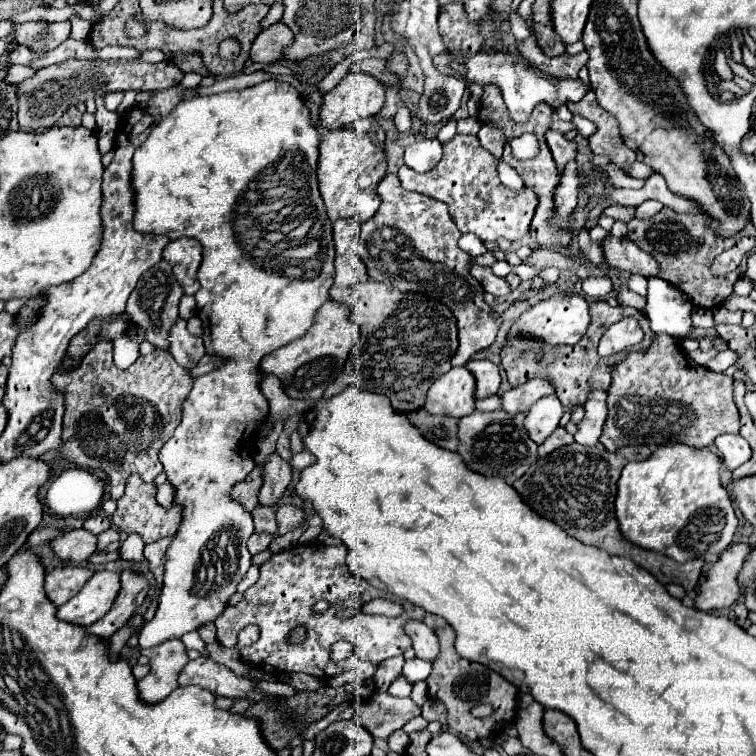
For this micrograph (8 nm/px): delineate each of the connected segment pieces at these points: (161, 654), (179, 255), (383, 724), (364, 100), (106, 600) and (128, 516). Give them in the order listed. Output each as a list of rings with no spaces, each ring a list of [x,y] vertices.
[[[175,638],[153,648],[141,648],[141,654],[149,658],[149,674],[137,680],[139,698],[147,704],[157,704],[165,700],[179,684],[177,672],[187,664],[185,644]]]
[[[179,238],[167,244],[163,258],[173,266],[177,282],[183,286],[185,294],[195,294],[199,290],[197,268],[201,264],[201,244],[193,238]]]
[[[375,694],[369,702],[359,706],[353,720],[361,724],[373,738],[389,738],[421,710],[409,698],[393,698],[389,694]]]
[[[349,72],[331,92],[323,94],[323,100],[319,106],[319,124],[325,130],[339,130],[353,124],[355,120],[365,120],[375,116],[383,108],[385,90],[387,88],[383,88],[383,84],[379,84],[379,80],[375,80],[373,76]]]
[[[107,570],[97,572],[87,580],[87,584],[79,590],[77,596],[73,596],[67,604],[57,608],[55,616],[69,624],[87,628],[109,612],[117,594],[119,574]]]
[[[131,474],[125,484],[125,494],[117,500],[117,510],[111,516],[111,520],[113,520],[113,524],[117,524],[117,530],[121,530],[125,534],[139,534],[145,544],[151,544],[151,542],[157,542],[159,538],[173,536],[177,532],[181,512],[175,506],[163,508],[163,506],[155,504],[155,486],[139,480],[139,476]]]

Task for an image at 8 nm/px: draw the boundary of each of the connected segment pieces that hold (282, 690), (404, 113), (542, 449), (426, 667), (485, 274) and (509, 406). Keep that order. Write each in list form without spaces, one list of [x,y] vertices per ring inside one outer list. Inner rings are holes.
[[[257,682],[257,686],[259,686],[259,690],[263,690],[263,692],[267,692],[267,694],[275,694],[275,696],[295,696],[297,694],[297,690],[293,688],[293,686],[289,686],[289,684],[285,684],[285,682]]]
[[[401,107],[396,112],[393,120],[399,132],[405,132],[405,130],[409,130],[413,122],[410,111],[407,107]]]
[[[557,428],[541,446],[539,446],[539,458],[545,458],[547,454],[551,454],[553,450],[565,446],[565,444],[573,444],[573,436],[565,430],[565,428]]]
[[[423,658],[405,660],[403,672],[401,672],[401,676],[403,676],[407,682],[411,682],[411,684],[415,684],[415,682],[419,682],[419,680],[425,680],[429,674],[431,674],[431,662],[427,662],[427,660],[423,660]]]
[[[473,266],[469,272],[471,272],[471,276],[473,276],[477,282],[481,282],[483,290],[489,292],[489,294],[493,294],[493,296],[505,296],[505,294],[511,292],[511,290],[509,290],[509,284],[507,284],[503,278],[495,276],[495,274],[491,272],[491,268]]]
[[[529,380],[527,384],[521,384],[517,388],[507,390],[505,394],[501,394],[501,410],[517,414],[517,412],[527,412],[539,398],[551,394],[551,384],[547,384],[545,380]]]

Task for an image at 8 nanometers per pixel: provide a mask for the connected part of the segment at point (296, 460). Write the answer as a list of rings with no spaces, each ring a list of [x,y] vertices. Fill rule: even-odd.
[[[307,450],[297,452],[297,454],[293,456],[293,460],[291,460],[291,466],[295,466],[295,470],[303,470],[303,468],[307,468],[309,464],[315,464],[315,456],[313,456],[311,452],[307,452]]]

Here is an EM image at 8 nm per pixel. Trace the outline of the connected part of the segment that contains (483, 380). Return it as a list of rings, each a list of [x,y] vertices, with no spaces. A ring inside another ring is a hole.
[[[469,360],[465,366],[475,378],[475,398],[487,398],[499,392],[501,376],[491,360]]]

